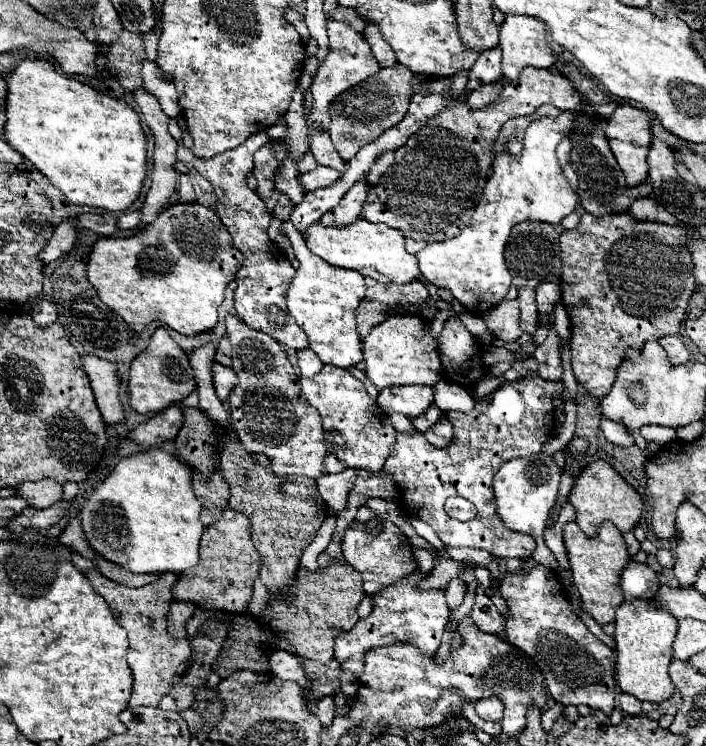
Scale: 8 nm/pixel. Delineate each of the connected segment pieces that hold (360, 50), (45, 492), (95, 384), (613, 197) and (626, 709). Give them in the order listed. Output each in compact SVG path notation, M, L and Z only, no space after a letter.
M331 19L327 21L327 35L329 35L329 53L325 57L325 61L321 63L317 77L311 83L311 95L313 95L313 105L309 109L309 117L307 123L309 125L317 125L321 129L327 131L329 123L327 123L327 107L335 101L335 97L339 97L343 91L347 91L349 87L357 85L359 81L367 79L369 75L375 75L381 67L377 65L377 59L373 57L369 43L365 41L365 37L351 27L351 23L347 21L337 21Z
M43 479L43 481L27 481L17 487L17 497L23 497L29 507L33 509L47 509L49 505L55 505L63 499L63 487L57 481Z
M83 355L81 357L81 369L85 371L89 385L93 389L97 407L103 415L103 421L113 425L123 419L123 407L117 399L119 391L119 375L117 367L111 361L105 361L101 357Z
M603 121L593 123L593 133L569 133L569 141L573 143L571 149L571 165L579 175L579 201L583 209L595 217L603 217L609 213L623 213L629 205L639 197L649 197L653 187L649 183L641 183L639 187L627 187L621 171L615 167L613 153L609 149L607 137L603 133Z
M623 693L619 697L619 707L625 715L639 715L641 713L641 701L629 693Z

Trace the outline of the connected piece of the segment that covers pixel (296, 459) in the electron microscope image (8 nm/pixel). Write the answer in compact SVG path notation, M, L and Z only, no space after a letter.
M237 315L225 317L227 337L233 345L231 361L239 383L229 395L231 421L239 441L249 453L263 453L271 461L277 475L307 475L317 479L323 475L323 457L327 455L321 415L301 393L299 377L293 371L283 347L265 333L249 329Z

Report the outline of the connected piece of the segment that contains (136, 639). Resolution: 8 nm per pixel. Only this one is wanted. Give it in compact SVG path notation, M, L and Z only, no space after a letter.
M97 569L85 571L89 583L93 589L107 601L107 605L113 611L113 617L119 621L119 625L129 635L129 667L133 671L133 693L129 699L129 707L159 707L159 701L163 695L167 695L173 689L173 679L179 673L179 669L187 663L191 657L191 647L185 639L173 639L167 633L167 611L173 601L171 587L177 579L177 573L161 573L157 581L145 585L145 587L123 587L107 577L103 577Z

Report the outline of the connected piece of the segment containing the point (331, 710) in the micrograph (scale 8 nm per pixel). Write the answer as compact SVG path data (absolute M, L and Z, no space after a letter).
M325 697L323 701L319 701L313 709L313 713L319 717L321 725L327 727L329 723L333 723L333 717L335 717L335 701L333 697Z

